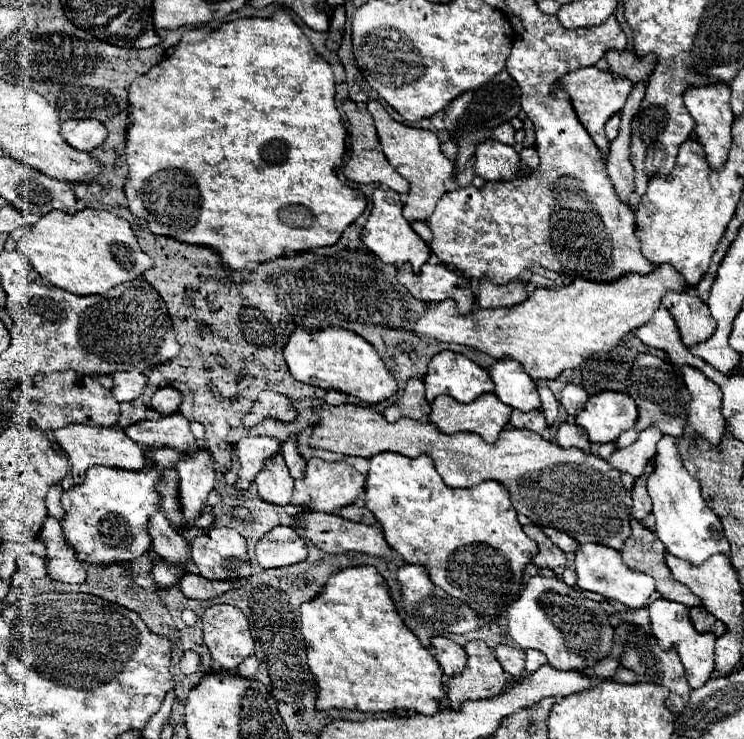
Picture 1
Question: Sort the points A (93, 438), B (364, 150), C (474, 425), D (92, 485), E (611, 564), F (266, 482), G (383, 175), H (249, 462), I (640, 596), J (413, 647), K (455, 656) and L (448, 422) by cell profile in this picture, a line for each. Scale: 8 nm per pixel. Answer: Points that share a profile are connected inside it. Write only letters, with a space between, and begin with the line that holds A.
A
B G
C L
D
E I
F
H
J
K

